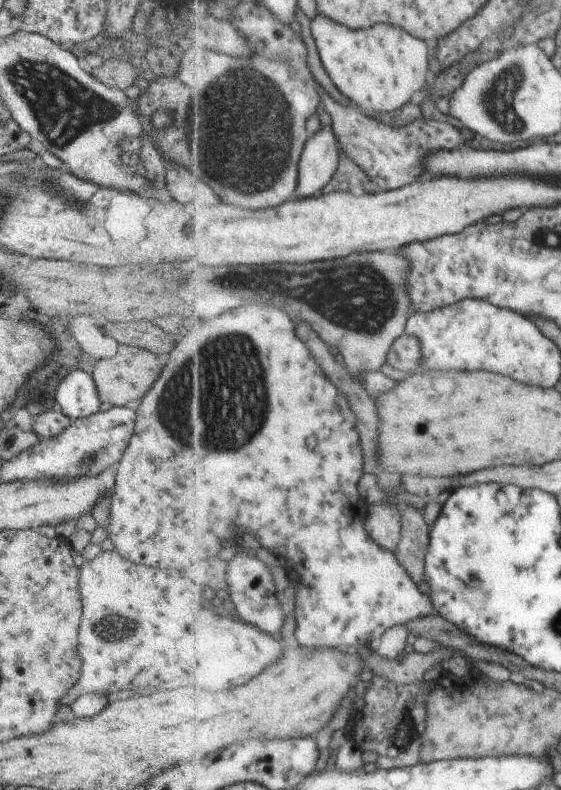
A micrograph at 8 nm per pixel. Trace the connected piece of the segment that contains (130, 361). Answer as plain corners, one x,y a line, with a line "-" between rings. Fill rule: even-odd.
119,345
115,356
98,360
91,372
100,403
119,407
137,404
161,373
162,359
141,348

